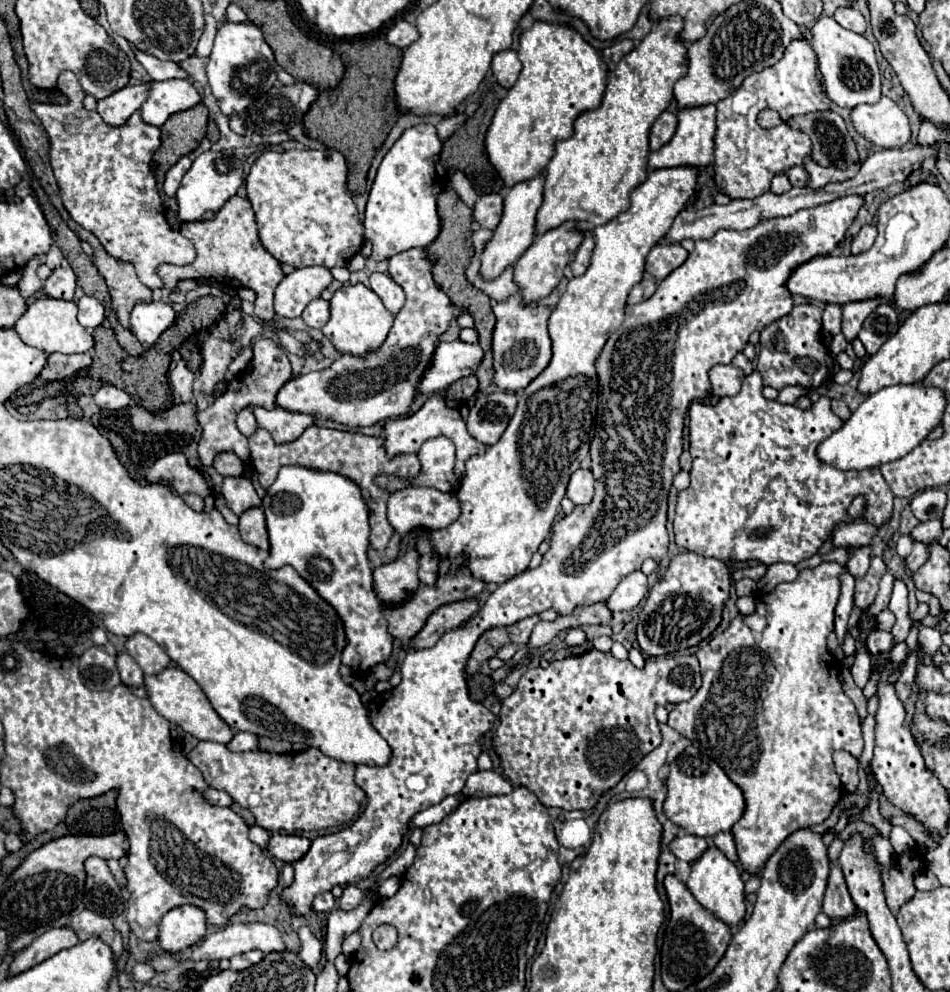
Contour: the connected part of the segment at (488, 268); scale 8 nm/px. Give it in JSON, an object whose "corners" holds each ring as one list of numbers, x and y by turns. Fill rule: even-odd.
{"corners":[[535,176,527,182,521,182,507,190,503,200,503,216,499,226,493,230,493,238,485,242,483,254,481,254,481,268,479,274,485,280,497,278,507,266,513,266,517,258,531,246,535,236,535,216,543,202,543,176]]}

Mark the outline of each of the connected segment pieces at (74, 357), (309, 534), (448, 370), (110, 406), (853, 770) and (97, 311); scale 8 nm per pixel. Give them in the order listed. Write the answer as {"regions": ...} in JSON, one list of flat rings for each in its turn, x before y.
{"regions":[[[49,354,47,356,47,364,41,370,41,378,43,380,61,380,67,378,71,374,75,374,81,368,87,368,91,364,91,356,89,354]],[[283,466,279,470,277,480,269,486,263,498,263,510,267,518,269,530,269,558,263,562,265,568,283,568,293,566,299,576,327,602,335,608,337,616,343,622,347,644,343,648,341,662,349,666,355,674,367,674,367,670,375,664,387,662,391,656,393,636,387,632,387,620,381,614,381,600,373,590,373,570,367,558,369,548,369,516,367,504,363,504,363,496,359,496,359,488,351,484,345,476,335,472,317,472,299,466]],[[461,340,439,342,435,346,431,364,417,384,417,394,441,392,447,388,447,384,453,384,463,376,475,374,481,358,483,350,479,344,467,344]],[[105,384,101,386,97,392,95,392,95,404,101,408,101,410,119,410,119,408,125,408,129,406,131,397,125,390,117,388,117,386,111,386,111,384]],[[839,750,839,752,835,752,833,760,835,760,835,770,837,770,845,790,847,792,855,792,857,784,859,784,859,774,857,774,859,764,857,764,857,758,851,756,845,750]],[[81,296,77,300,77,308,79,308,77,318,79,318,79,324,83,328,93,330,93,328,97,328,97,326,103,324,105,314,103,314,103,306,101,306,99,300,95,300,91,296]]]}

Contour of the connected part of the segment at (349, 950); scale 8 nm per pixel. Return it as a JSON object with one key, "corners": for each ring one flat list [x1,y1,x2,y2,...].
{"corners":[[353,932,353,934,347,936,345,942,343,942,343,954,345,954,347,958,351,958,351,956,357,952,359,944,361,944,361,936,359,936,357,932]]}

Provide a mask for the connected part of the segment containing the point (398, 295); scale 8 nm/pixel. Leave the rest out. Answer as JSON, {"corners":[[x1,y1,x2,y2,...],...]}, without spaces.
{"corners":[[375,272,375,274,371,274,371,290,383,300,385,308,393,316,397,316,397,312,405,304,405,292,403,292,403,288,391,276]]}

